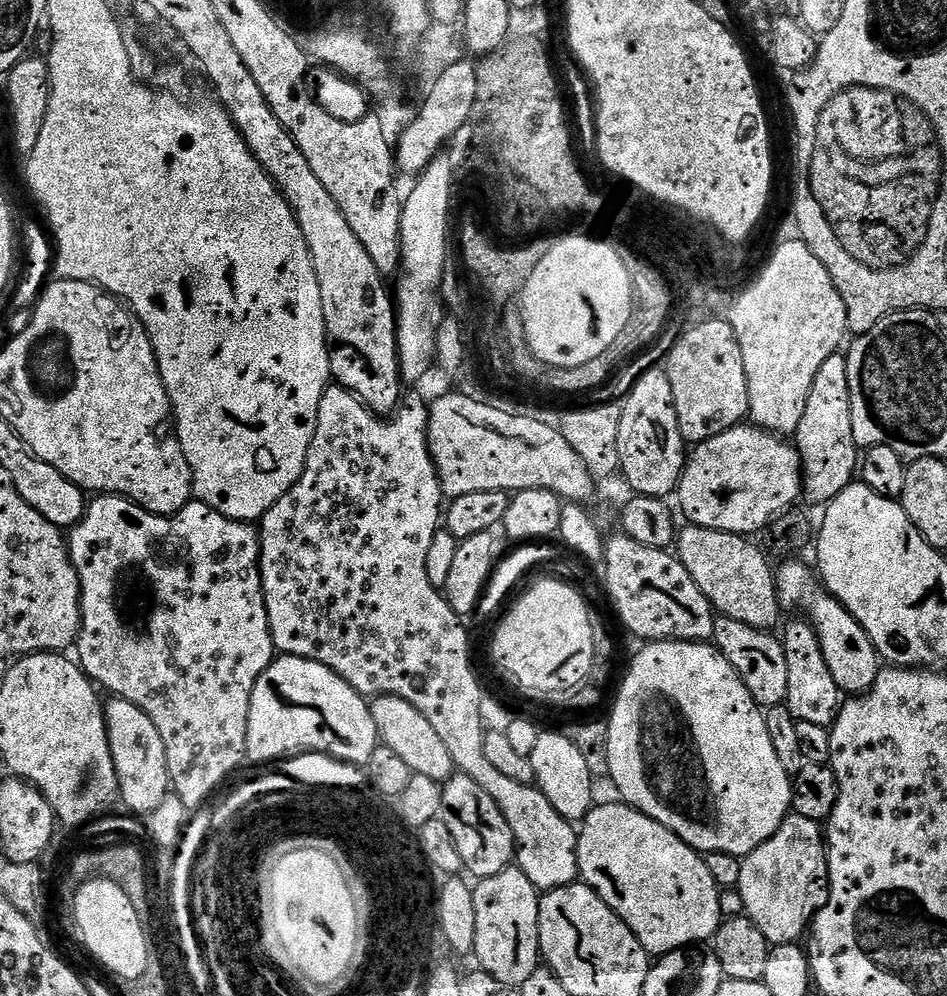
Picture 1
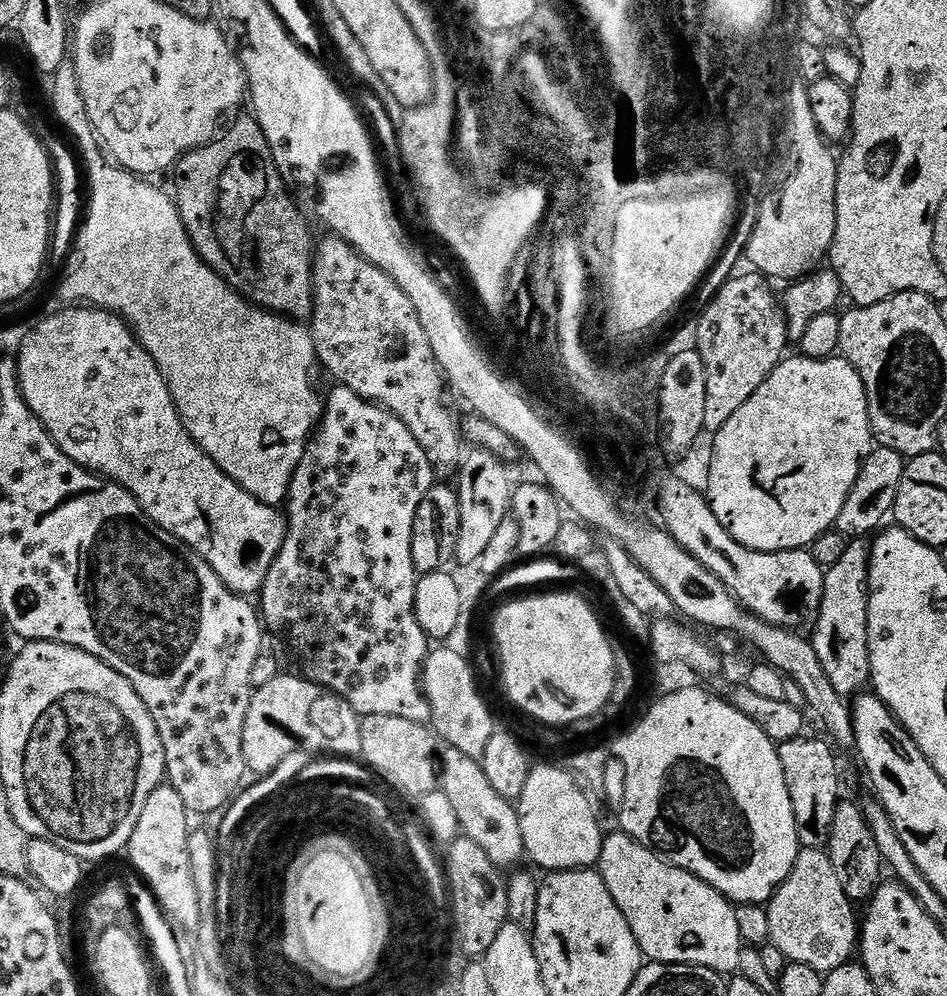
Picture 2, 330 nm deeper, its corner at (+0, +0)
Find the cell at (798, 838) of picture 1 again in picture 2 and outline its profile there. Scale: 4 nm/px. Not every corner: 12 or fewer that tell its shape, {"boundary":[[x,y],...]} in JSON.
{"boundary":[[800,851],[766,905],[768,938],[827,974],[858,920],[827,851]]}

